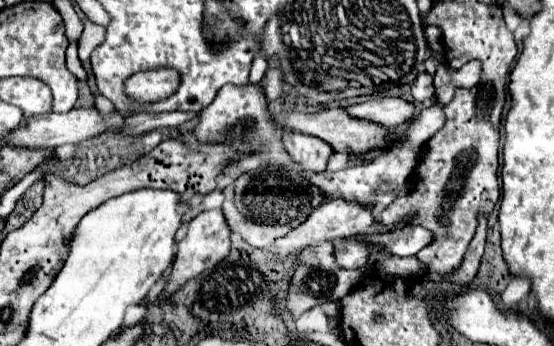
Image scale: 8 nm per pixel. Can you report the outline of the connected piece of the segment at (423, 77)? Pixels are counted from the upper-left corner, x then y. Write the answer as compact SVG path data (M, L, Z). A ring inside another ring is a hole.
M421 72L417 76L417 80L411 86L411 94L417 102L427 102L435 96L435 88L433 88L433 78L427 72Z

